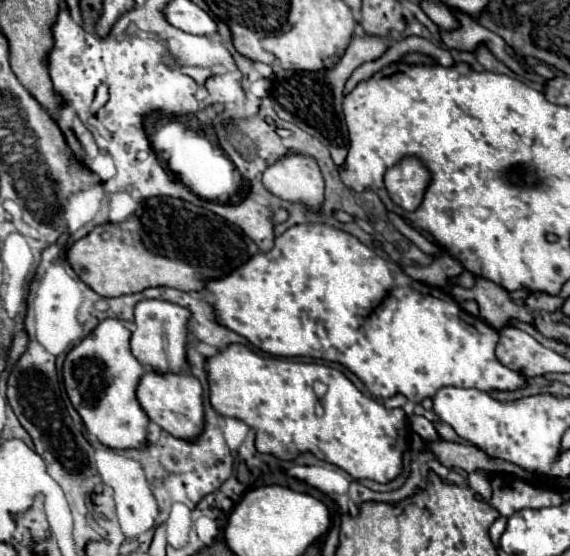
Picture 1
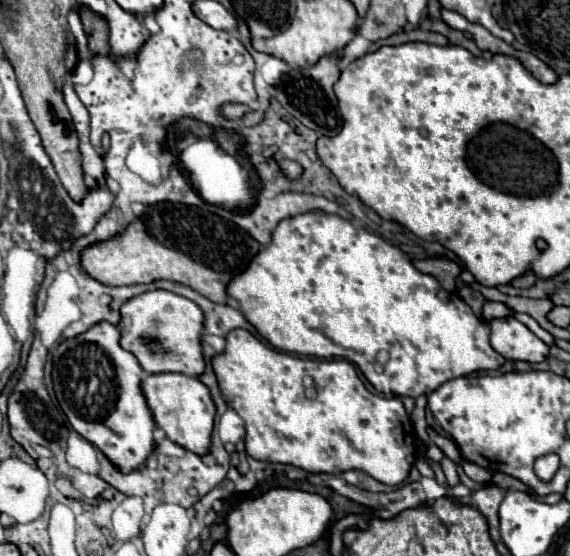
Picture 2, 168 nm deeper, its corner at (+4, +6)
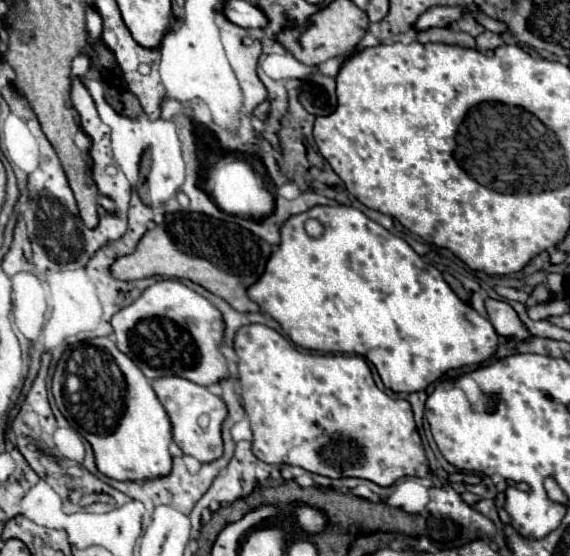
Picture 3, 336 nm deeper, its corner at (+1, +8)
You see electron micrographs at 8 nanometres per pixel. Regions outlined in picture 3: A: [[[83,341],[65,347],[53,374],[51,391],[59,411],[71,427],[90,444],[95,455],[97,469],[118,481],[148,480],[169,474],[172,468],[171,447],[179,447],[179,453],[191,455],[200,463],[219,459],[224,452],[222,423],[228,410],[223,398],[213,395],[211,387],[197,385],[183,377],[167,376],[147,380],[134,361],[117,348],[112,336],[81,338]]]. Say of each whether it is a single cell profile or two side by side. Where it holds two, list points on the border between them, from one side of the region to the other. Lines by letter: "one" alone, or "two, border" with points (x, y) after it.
A: two, border (150, 380), (152, 391), (164, 408), (170, 422), (171, 441), (173, 444)

